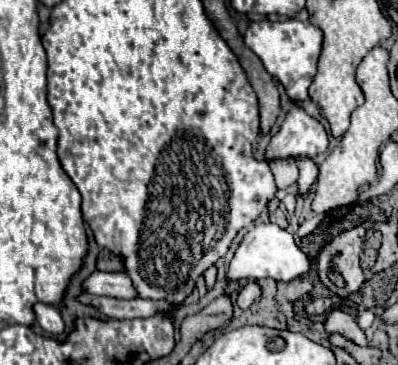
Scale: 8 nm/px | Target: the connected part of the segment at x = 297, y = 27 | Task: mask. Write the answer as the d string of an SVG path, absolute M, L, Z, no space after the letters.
M296 18L284 22L252 22L244 34L246 46L262 60L270 76L274 76L292 100L308 98L308 86L316 74L316 62L322 46L322 30L314 28L310 22L300 22Z

